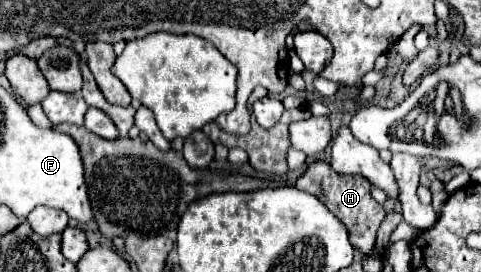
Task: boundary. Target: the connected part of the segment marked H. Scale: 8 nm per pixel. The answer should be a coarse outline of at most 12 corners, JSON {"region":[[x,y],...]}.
{"region":[[311,163],[295,187],[325,195],[351,245],[373,251],[385,209],[371,183]]}

